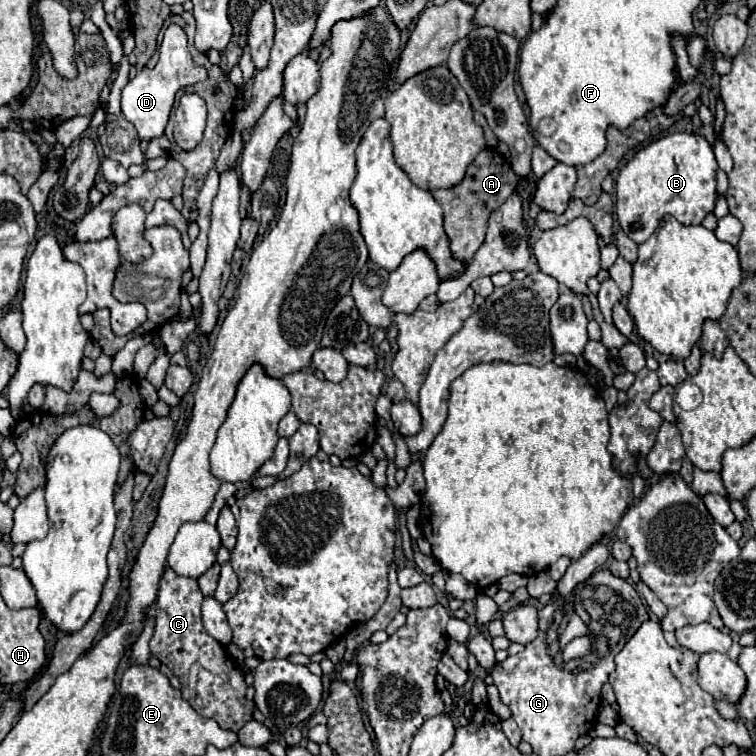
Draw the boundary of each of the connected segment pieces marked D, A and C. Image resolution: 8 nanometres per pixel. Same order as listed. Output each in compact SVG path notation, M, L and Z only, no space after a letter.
M169 25L163 37L163 43L159 47L159 61L153 69L145 67L141 73L137 73L135 79L131 79L121 93L121 111L123 117L135 125L139 139L157 139L163 135L165 125L169 121L169 113L175 101L177 91L181 91L187 85L199 83L207 77L207 71L203 67L193 65L191 53L187 49L187 37L179 25Z
M483 149L475 161L469 165L463 181L451 189L435 189L433 197L443 207L445 217L445 233L451 241L453 257L461 261L471 261L481 243L485 241L485 229L489 215L499 209L517 187L517 177L511 171L511 167L503 161L501 155L497 155L491 149Z
M165 569L159 581L159 593L155 601L155 633L149 641L151 653L167 665L181 681L181 693L189 705L203 717L211 717L221 729L239 731L247 721L253 719L255 705L245 699L243 671L233 665L225 647L213 639L201 623L201 601L203 593L197 579L181 577L173 569Z

